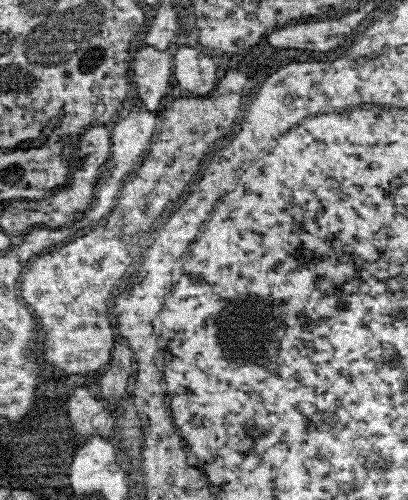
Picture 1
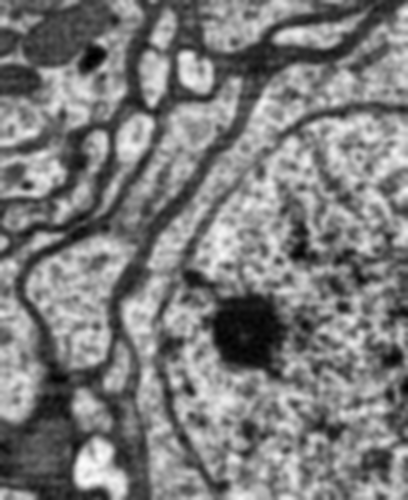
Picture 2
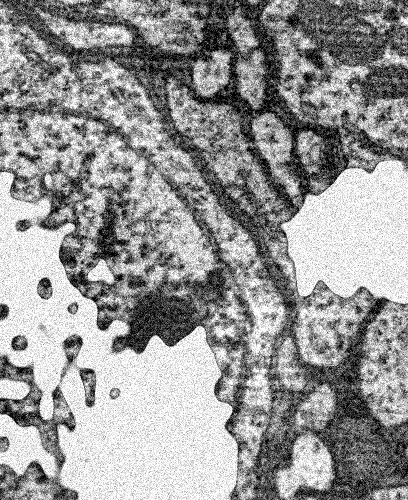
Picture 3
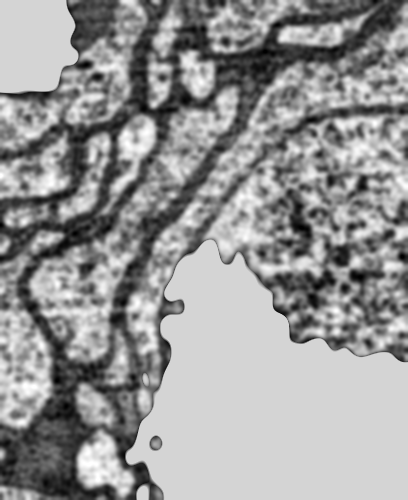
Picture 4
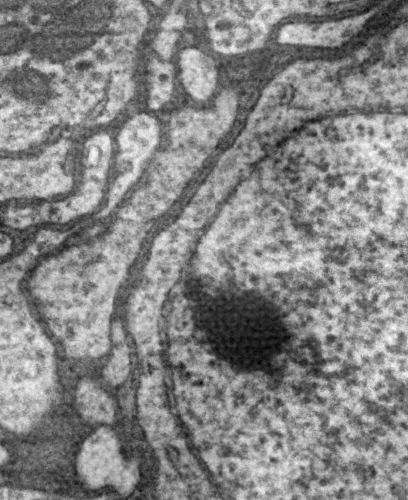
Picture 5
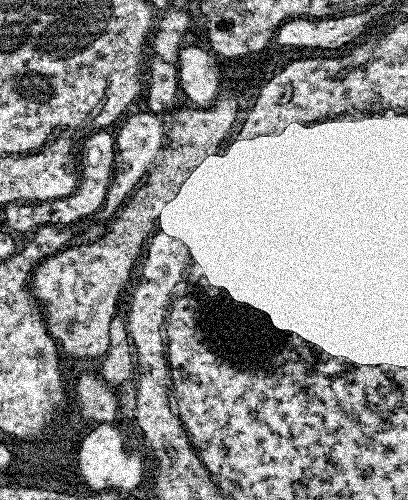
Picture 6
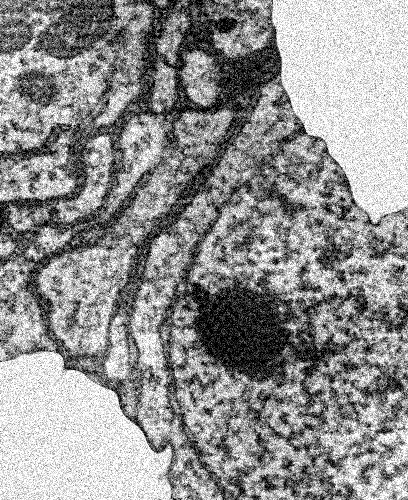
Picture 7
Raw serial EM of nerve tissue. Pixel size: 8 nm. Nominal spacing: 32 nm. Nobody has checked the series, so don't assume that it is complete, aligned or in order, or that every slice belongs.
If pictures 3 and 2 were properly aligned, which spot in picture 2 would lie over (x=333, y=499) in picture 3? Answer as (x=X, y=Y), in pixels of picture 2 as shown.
(x=74, y=499)

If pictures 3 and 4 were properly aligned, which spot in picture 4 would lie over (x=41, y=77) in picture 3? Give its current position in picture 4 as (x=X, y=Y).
(x=366, y=77)

